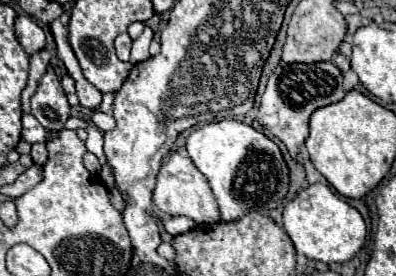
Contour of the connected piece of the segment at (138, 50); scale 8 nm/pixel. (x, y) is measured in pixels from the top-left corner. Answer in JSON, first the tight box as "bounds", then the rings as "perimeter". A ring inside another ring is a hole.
{"bounds":[129,26,153,64],"perimeter":[[[147,26],[145,32],[143,32],[143,34],[133,42],[133,46],[131,46],[129,64],[139,64],[139,62],[143,62],[143,60],[149,58],[149,44],[151,44],[151,40],[153,40],[153,32],[151,32],[151,28]]]}

